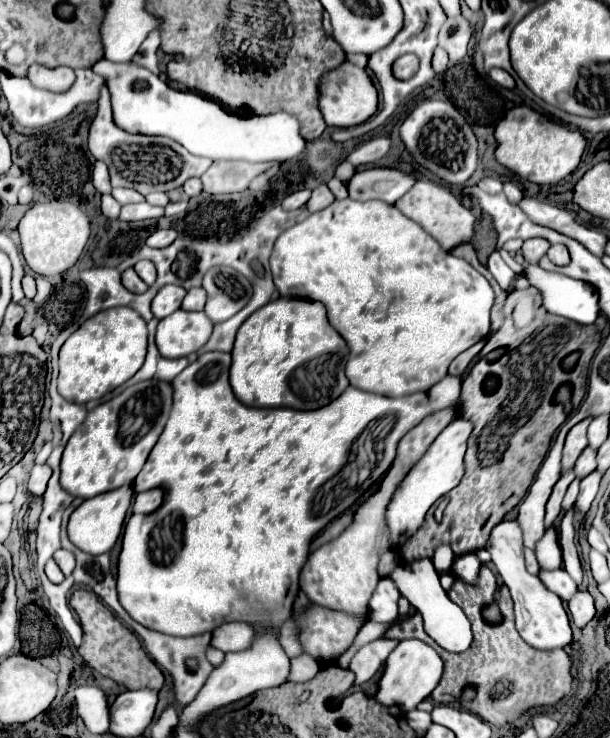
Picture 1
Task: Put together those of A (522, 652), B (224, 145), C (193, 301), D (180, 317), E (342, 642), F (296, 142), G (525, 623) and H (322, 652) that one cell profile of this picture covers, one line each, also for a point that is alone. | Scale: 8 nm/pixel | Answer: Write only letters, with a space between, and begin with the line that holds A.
A
B F
C
D
E H
G

